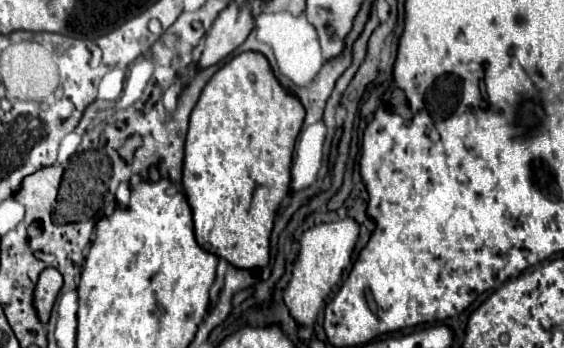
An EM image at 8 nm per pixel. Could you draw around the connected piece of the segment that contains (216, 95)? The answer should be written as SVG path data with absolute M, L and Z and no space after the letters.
M244 51L220 67L200 93L190 115L182 187L194 215L194 233L202 249L224 257L234 267L256 269L268 263L270 231L276 209L290 185L292 151L304 121L304 107L274 77L270 61L258 51Z

